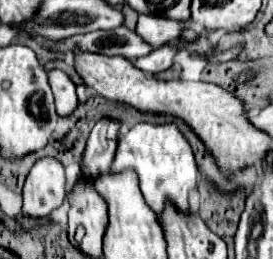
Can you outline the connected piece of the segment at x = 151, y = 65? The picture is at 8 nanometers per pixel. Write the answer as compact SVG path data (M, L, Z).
M165 44L159 50L153 50L151 54L147 54L145 58L137 58L135 66L141 68L147 74L157 74L167 70L173 64L173 58L179 54L181 46L173 46L173 44Z

